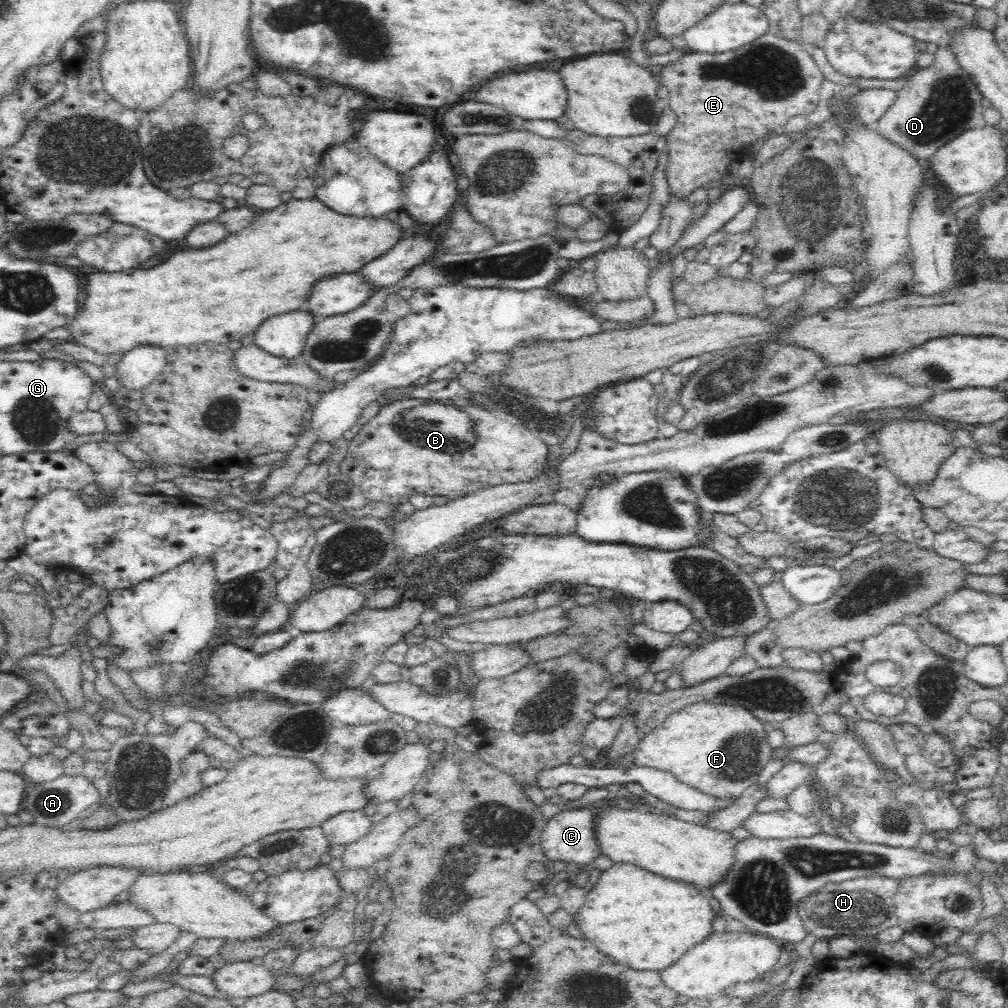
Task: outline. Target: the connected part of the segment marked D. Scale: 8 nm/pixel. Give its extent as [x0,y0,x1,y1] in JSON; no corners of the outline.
[875,46,986,164]

